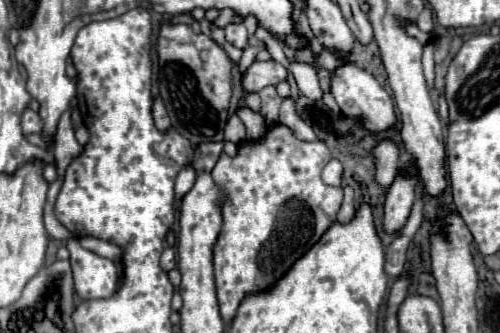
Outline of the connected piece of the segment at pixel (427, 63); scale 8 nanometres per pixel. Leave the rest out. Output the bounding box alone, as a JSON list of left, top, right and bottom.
[422,44,434,88]

